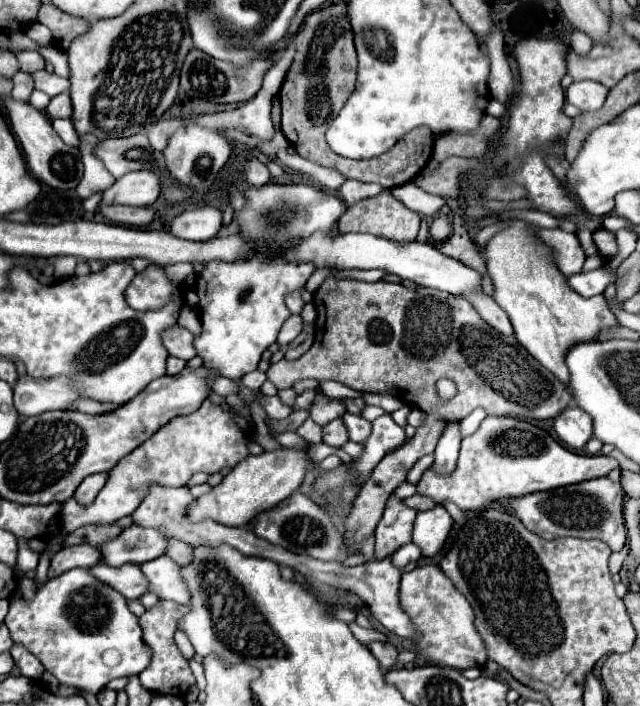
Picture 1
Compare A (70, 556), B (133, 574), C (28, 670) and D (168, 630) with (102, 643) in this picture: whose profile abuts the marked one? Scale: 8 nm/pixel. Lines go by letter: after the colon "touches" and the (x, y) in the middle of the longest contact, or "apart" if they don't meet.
A: touches (68, 571)
B: touches (107, 585)
C: touches (31, 653)
D: touches (145, 643)

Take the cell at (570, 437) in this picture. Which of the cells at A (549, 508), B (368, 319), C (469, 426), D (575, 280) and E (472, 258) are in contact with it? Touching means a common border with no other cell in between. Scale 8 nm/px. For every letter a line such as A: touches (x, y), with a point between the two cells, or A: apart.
A: apart
B: touches (561, 410)
C: apart
D: apart
E: apart

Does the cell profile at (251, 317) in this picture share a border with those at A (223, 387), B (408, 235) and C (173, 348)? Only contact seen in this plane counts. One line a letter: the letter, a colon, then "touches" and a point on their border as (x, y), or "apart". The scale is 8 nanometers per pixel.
A: touches (228, 377)
B: touches (341, 216)
C: touches (193, 346)

